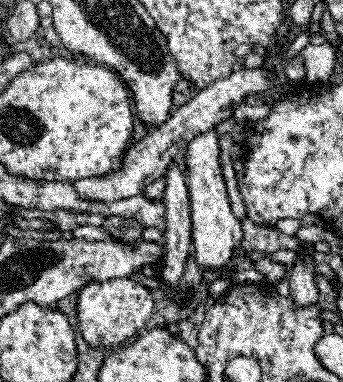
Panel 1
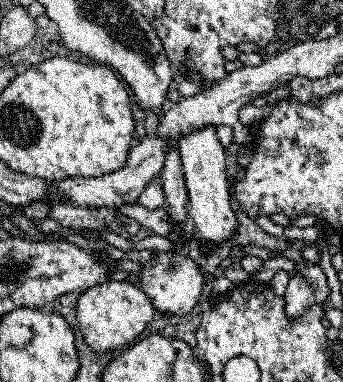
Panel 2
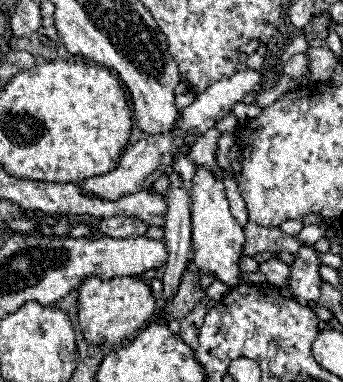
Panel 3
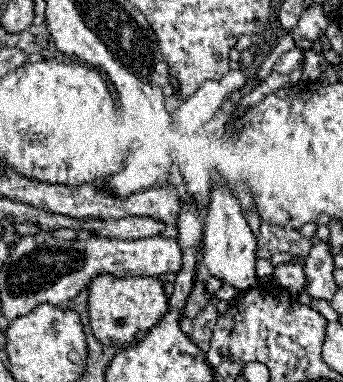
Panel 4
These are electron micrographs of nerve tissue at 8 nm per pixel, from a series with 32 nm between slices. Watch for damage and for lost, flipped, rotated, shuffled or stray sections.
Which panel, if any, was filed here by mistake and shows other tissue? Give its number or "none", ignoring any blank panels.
none

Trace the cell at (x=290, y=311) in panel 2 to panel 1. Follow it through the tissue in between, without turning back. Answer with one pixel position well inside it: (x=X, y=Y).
(x=303, y=288)

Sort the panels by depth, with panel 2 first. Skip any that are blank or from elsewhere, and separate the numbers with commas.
2, 1, 3, 4

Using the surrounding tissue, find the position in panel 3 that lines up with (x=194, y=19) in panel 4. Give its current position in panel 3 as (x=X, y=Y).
(x=205, y=21)

